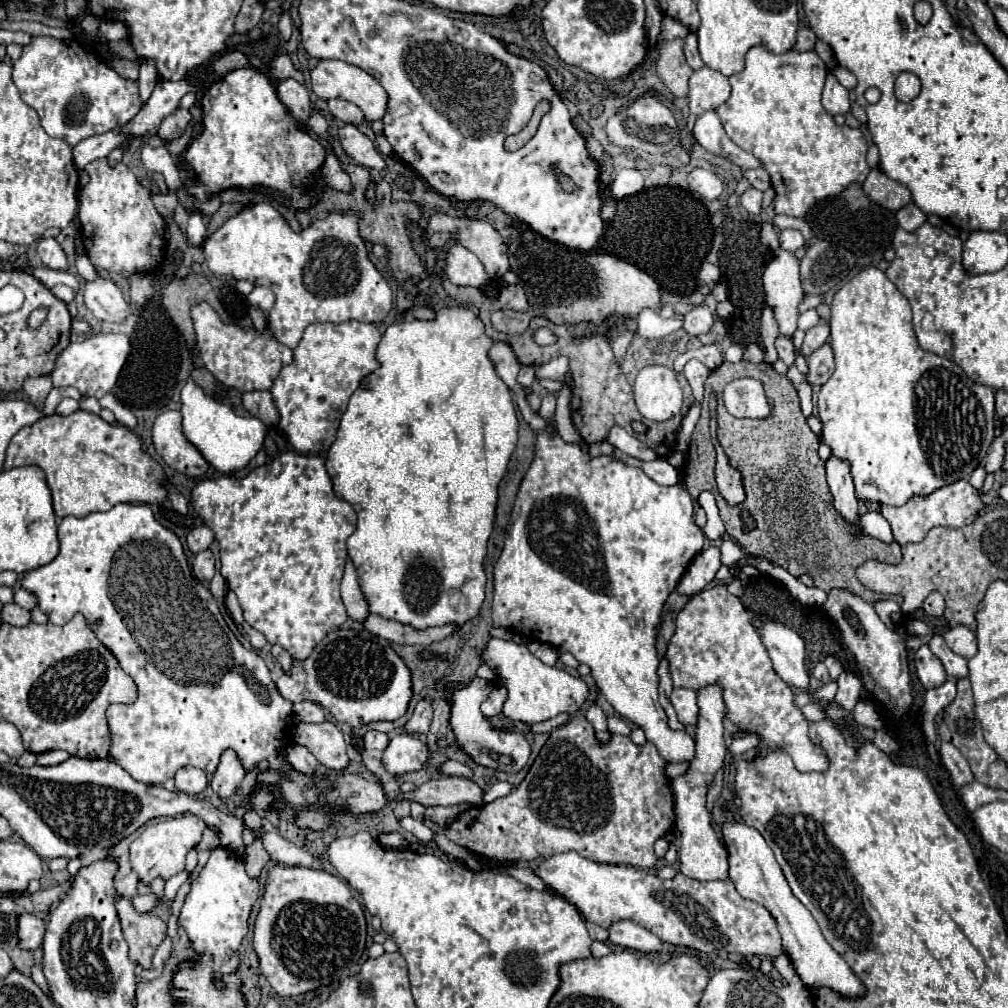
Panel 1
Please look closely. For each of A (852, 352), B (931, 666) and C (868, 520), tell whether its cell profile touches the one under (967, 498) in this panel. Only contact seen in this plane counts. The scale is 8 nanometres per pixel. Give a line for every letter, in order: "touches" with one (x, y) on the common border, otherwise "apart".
A: touches (923, 495)
B: apart
C: touches (888, 524)

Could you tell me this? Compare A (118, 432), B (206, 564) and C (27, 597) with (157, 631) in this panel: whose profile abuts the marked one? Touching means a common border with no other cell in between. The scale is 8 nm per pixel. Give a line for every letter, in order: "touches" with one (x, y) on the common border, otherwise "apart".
A: touches (105, 511)
B: touches (196, 577)
C: touches (33, 593)

